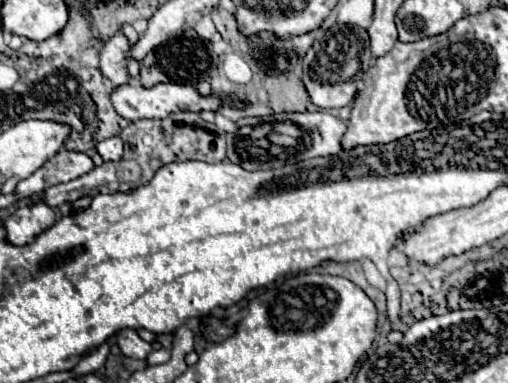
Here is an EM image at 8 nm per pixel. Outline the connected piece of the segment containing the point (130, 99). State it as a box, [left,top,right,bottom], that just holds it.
[110,84,220,120]

